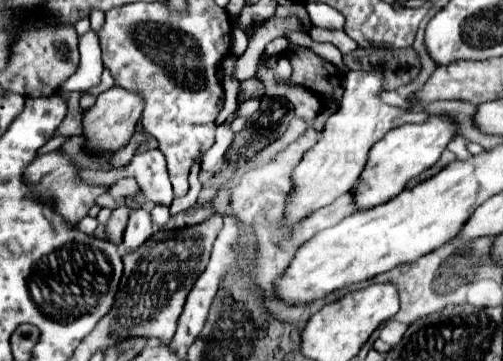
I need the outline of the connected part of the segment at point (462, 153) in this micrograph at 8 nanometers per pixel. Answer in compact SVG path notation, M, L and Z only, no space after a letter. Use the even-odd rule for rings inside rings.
M453 135L453 139L449 141L447 149L453 151L453 153L457 155L457 159L463 159L463 161L473 157L473 155L469 153L469 149L467 149L467 141L465 141L465 137L461 137L461 135Z

